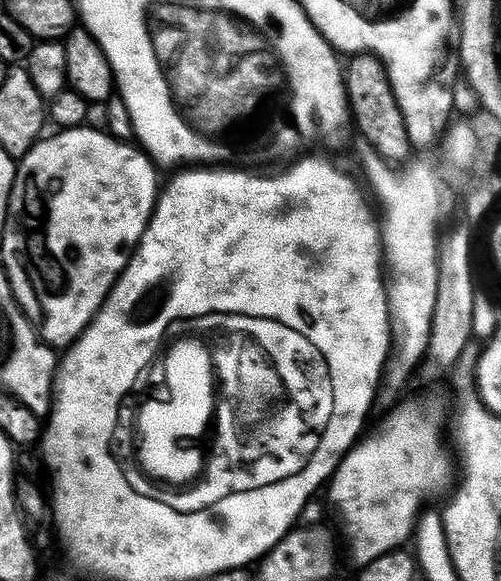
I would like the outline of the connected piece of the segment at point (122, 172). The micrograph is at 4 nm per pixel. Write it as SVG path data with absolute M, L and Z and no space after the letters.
M90 126L68 128L58 134L60 136L49 137L50 135L48 135L46 138L40 139L35 149L28 154L31 159L31 180L27 180L27 224L31 224L31 236L19 236L19 240L23 240L23 252L27 252L27 284L29 288L35 291L35 300L39 303L40 310L43 311L41 336L55 350L59 350L59 347L62 349L64 346L74 344L80 334L91 325L95 315L103 307L104 300L107 299L111 289L114 288L119 273L127 267L127 263L131 261L139 241L143 239L144 234L147 232L151 217L155 215L157 197L161 192L161 184L159 188L159 180L155 177L156 165L151 157L138 147L132 146L130 143L120 143L106 131L96 130Z

